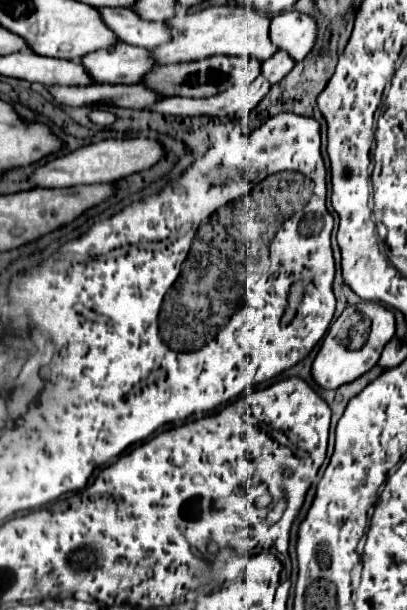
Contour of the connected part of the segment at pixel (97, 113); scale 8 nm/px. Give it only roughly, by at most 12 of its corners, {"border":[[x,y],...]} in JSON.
{"border":[[91,110],[93,124],[109,126],[115,116],[107,110]]}

